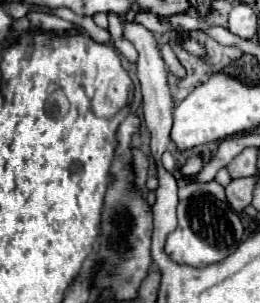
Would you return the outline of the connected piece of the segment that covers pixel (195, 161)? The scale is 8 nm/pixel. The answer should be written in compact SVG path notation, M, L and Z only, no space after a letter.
M193 155L193 157L181 167L181 173L183 173L183 175L197 175L201 169L203 169L203 161L201 161L201 157Z

